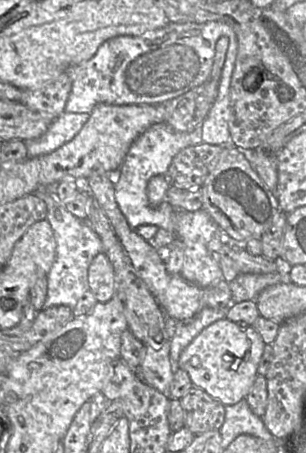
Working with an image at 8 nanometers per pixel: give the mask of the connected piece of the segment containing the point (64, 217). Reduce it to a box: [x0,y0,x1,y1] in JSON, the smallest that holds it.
[33,189,102,309]

